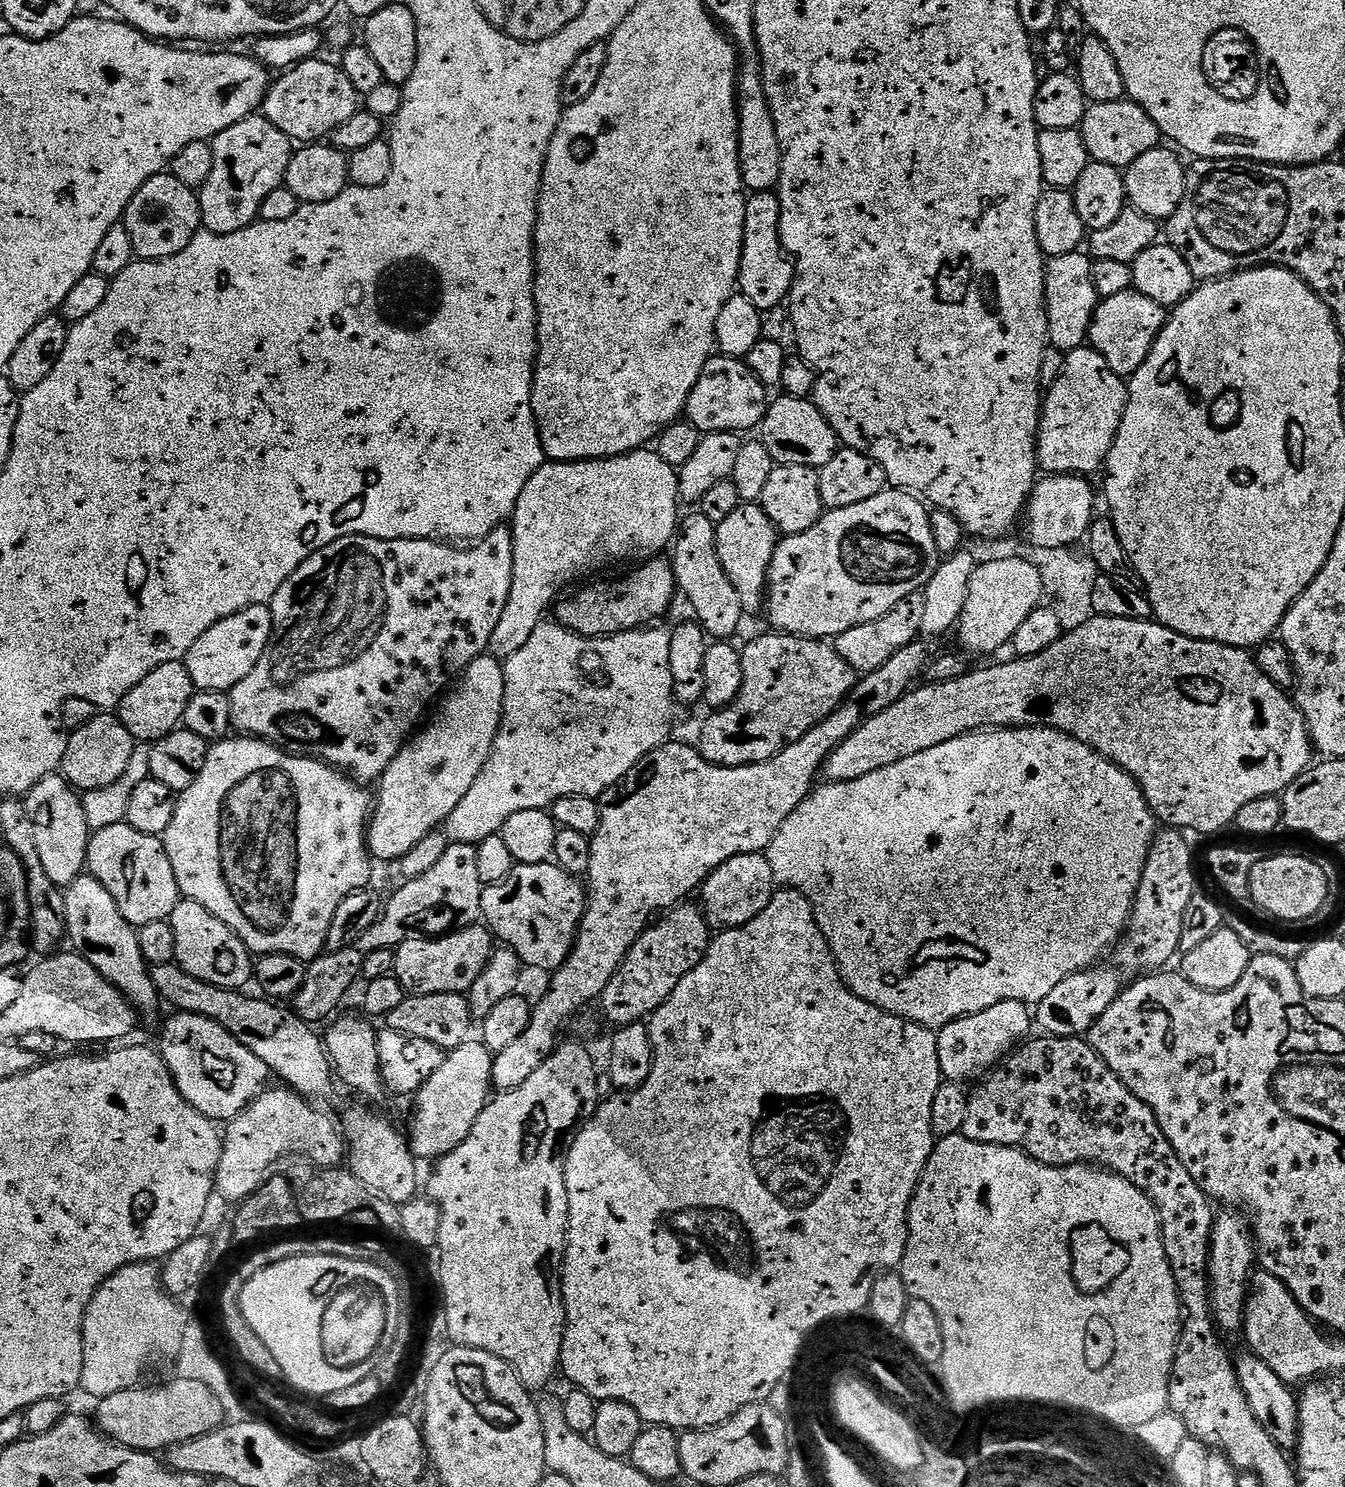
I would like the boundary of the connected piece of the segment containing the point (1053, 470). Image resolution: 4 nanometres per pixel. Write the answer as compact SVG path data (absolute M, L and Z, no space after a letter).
M1085 346L1067 353L1062 374L1042 400L1040 432L1036 436L1036 463L1054 476L1091 477L1105 467L1128 401L1125 377L1106 366L1106 358Z

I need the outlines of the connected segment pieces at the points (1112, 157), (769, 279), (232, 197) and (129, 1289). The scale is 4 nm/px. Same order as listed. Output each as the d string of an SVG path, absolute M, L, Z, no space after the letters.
M1123 99L1101 104L1089 103L1084 110L1084 120L1079 127L1086 142L1089 157L1097 164L1127 170L1142 154L1161 147L1160 127L1133 100Z
M775 191L753 192L746 199L746 222L742 230L742 258L740 259L739 295L750 298L758 311L781 307L792 290L792 280L796 277L793 261L782 246L780 237L780 197Z
M253 114L242 122L234 122L230 130L222 130L222 134L210 143L214 150L214 166L210 178L206 178L204 187L198 192L200 223L214 234L234 234L257 223L260 207L266 202L270 190L283 185L294 144L263 114Z
M145 1262L142 1264L128 1264L125 1268L120 1268L108 1279L102 1282L100 1289L94 1294L94 1298L90 1302L90 1306L84 1315L84 1361L82 1362L82 1378L80 1379L80 1388L88 1396L96 1396L95 1398L103 1398L110 1394L118 1394L127 1388L135 1388L141 1383L140 1380L144 1376L144 1371L151 1366L155 1360L169 1360L175 1361L179 1354L180 1347L183 1342L184 1325L186 1323L186 1316L180 1313L180 1308L175 1299L169 1296L164 1290L164 1282L162 1279L162 1272L159 1267L155 1268L155 1263Z

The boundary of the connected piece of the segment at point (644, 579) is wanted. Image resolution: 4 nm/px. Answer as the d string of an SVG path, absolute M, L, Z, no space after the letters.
M653 558L643 561L637 568L640 568L637 572L621 578L620 588L616 584L604 584L601 588L580 586L568 594L573 596L565 595L557 599L554 605L555 623L580 636L603 638L619 632L633 632L636 628L659 621L656 619L671 606L672 599L678 596L672 565L667 559Z

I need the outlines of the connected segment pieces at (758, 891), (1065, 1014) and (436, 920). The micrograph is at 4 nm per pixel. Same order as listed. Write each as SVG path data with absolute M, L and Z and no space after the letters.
M755 852L754 854L742 854L738 858L730 858L718 870L711 872L702 885L704 892L704 904L702 911L708 919L709 925L720 930L737 928L762 914L766 906L772 901L774 881L770 862L767 855Z
M1180 830L1157 831L1148 848L1148 857L1134 898L1132 916L1128 919L1123 936L1116 941L1107 959L1093 964L1091 968L1070 974L1070 978L1062 978L1062 982L1058 982L1058 986L1054 986L1054 990L1050 990L1050 994L1046 994L1046 998L1042 998L1039 1004L1035 1005L1034 1024L1037 1029L1041 1028L1041 1033L1050 1036L1083 1037L1092 1029L1094 1022L1098 1022L1098 1018L1102 1018L1102 1014L1110 1010L1110 1006L1129 984L1142 976L1151 976L1167 969L1171 965L1168 963L1177 959L1182 938L1182 918L1186 914L1186 906L1190 906L1190 898L1198 895L1196 868L1192 865L1192 848L1188 845L1187 838L1189 839Z
M449 843L446 854L442 854L442 859L440 859L439 862L437 862L434 867L432 867L432 869L426 870L426 874L422 874L413 880L404 880L401 885L401 888L398 889L397 892L389 898L389 900L387 897L386 903L383 905L380 914L380 919L377 920L376 925L374 925L374 927L372 927L370 930L366 930L366 934L362 934L362 938L357 942L355 946L347 948L346 950L342 950L341 952L325 951L323 954L317 956L315 960L311 961L311 963L307 965L308 973L306 974L306 978L302 982L302 986L297 990L294 997L294 1011L299 1014L299 1016L302 1017L304 1021L307 1022L307 1024L313 1026L319 1025L319 1020L326 1019L327 1016L330 1015L331 1012L334 1011L335 1008L343 1002L344 995L346 995L347 992L352 988L352 983L354 983L356 979L358 981L361 979L362 969L364 966L364 956L362 954L373 952L375 948L391 948L394 950L397 948L397 946L399 946L399 944L406 942L410 938L439 938L442 936L447 936L448 933L455 932L457 928L471 928L473 924L477 923L477 921L481 919L480 907L482 906L482 894L484 893L484 889L481 885L480 879L478 878L478 854L476 853L475 844Z

